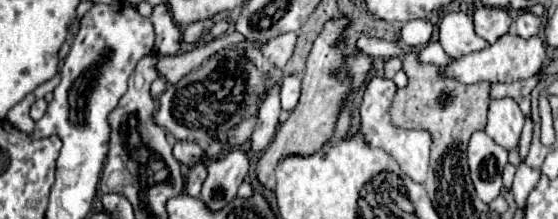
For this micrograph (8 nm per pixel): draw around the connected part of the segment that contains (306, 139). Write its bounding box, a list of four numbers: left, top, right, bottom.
[255,18,349,190]

